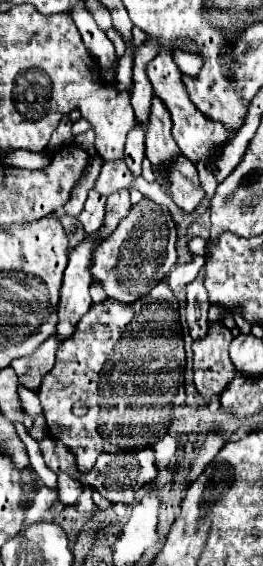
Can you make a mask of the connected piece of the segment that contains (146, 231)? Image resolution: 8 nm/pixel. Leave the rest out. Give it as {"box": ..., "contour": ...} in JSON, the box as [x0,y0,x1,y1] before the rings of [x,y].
{"box":[90,199,176,303],"contour":[[[142,199],[130,209],[128,217],[120,221],[116,231],[94,249],[90,275],[94,283],[104,287],[108,299],[134,303],[168,275],[176,259],[176,223],[172,221],[172,215],[150,199]]]}

